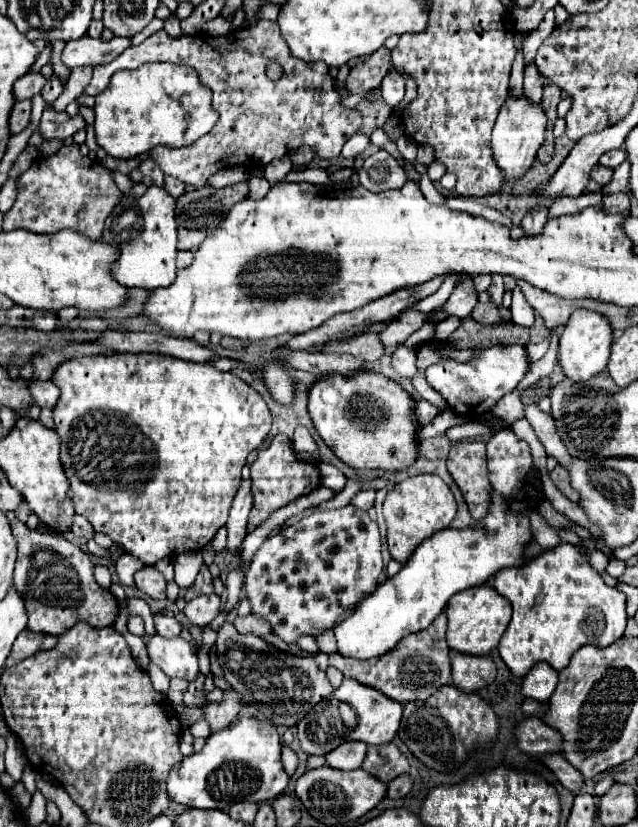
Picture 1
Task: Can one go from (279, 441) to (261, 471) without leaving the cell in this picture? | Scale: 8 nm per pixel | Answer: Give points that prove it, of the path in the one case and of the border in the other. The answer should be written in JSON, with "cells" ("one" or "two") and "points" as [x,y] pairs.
{"cells":"one","points":[[267,455]]}

